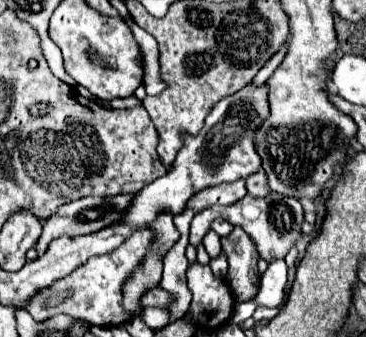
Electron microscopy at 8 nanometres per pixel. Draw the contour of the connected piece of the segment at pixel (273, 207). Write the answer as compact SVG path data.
M269 192L265 198L251 198L249 194L245 198L241 198L239 202L231 204L231 206L211 206L203 212L199 212L193 222L191 222L191 234L189 234L189 244L193 246L199 246L199 242L202 242L205 232L209 230L211 222L221 216L225 218L227 222L231 222L233 226L243 226L243 230L249 234L249 238L255 242L255 248L261 256L259 260L259 272L263 274L269 266L271 260L275 258L285 258L285 254L289 252L289 248L295 244L295 240L301 236L301 224L303 224L303 208L299 204L297 198L291 198L291 196L285 196L285 194L275 194L275 192Z

